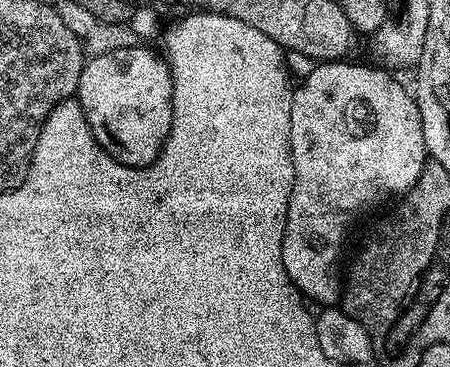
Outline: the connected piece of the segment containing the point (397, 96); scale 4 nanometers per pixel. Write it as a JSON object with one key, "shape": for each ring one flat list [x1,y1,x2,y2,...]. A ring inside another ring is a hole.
{"shape":[[340,60,337,62,320,62,312,65,312,70,303,78,303,83,294,87,291,96,291,159,293,160,293,188,289,196,289,208,287,219,283,229,283,243,281,244,281,260,289,280,299,289,308,303,320,302,318,305,323,308,331,308,341,298,341,270,339,274,339,257,343,254,343,241,347,238,347,229,351,221,358,216,362,210,383,202,386,198,392,200,406,195,408,190,417,184,424,166,429,161,427,145,425,144,425,132,421,128,421,112,415,103,415,95,410,89,407,90,391,74,378,70,375,66,358,66,352,60]]}

